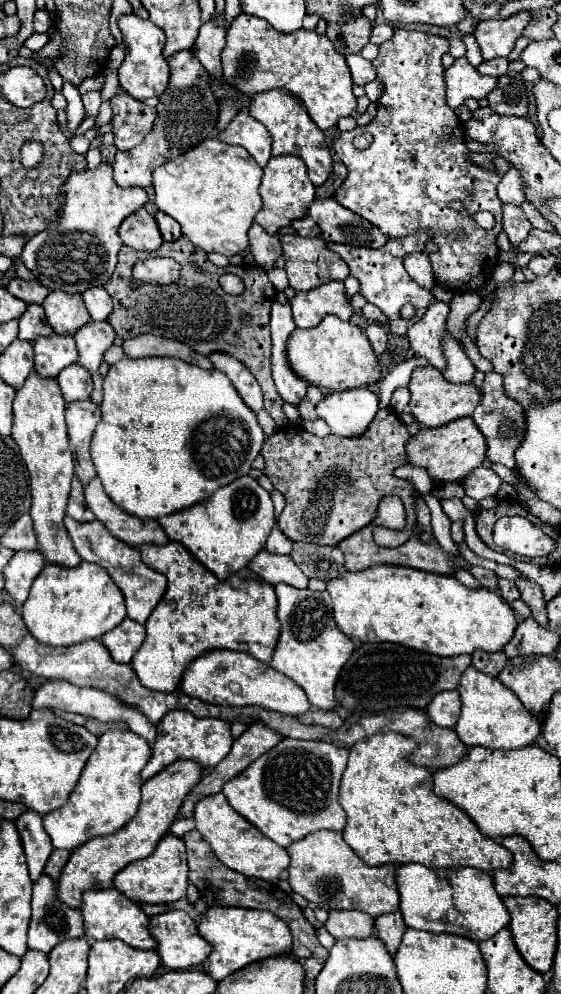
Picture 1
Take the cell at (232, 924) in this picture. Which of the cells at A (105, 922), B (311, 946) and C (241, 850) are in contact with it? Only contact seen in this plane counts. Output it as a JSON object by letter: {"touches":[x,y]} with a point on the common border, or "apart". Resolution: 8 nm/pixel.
{"A":"apart","B":{"touches":[263,910]},"C":"apart"}

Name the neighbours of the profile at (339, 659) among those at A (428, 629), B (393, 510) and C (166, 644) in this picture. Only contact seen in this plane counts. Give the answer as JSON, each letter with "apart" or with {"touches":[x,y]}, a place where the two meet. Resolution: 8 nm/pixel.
{"A":{"touches":[335,621]},"B":"apart","C":{"touches":[279,622]}}

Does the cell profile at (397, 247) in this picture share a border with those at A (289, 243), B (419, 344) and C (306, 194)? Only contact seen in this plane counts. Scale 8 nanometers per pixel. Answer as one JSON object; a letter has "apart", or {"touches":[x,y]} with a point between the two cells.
{"A":{"touches":[340,257]},"B":{"touches":[420,316]},"C":"apart"}

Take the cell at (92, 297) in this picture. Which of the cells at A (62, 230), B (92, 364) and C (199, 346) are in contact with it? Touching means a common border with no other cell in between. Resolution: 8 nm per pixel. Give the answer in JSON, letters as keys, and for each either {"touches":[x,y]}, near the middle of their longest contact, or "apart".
{"A":{"touches":[91,287]},"B":{"touches":[98,321]},"C":{"touches":[111,300]}}

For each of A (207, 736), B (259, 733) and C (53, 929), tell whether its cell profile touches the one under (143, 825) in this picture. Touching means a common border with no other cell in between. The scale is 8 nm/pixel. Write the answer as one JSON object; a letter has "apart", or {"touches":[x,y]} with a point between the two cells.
{"A":{"touches":[174,762]},"B":{"touches":[187,794]},"C":{"touches":[61,900]}}

